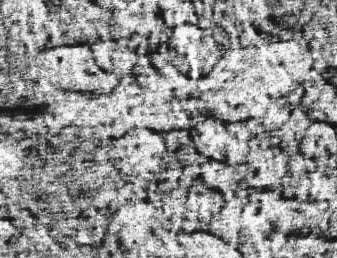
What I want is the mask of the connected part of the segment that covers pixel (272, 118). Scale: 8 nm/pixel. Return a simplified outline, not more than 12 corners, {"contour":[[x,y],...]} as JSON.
{"contour":[[303,85],[291,87],[263,113],[267,127],[279,127],[299,105]]}

